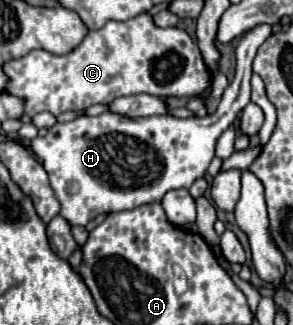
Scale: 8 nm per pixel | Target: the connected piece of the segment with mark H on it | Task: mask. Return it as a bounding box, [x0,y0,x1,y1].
[31,25,271,225]

